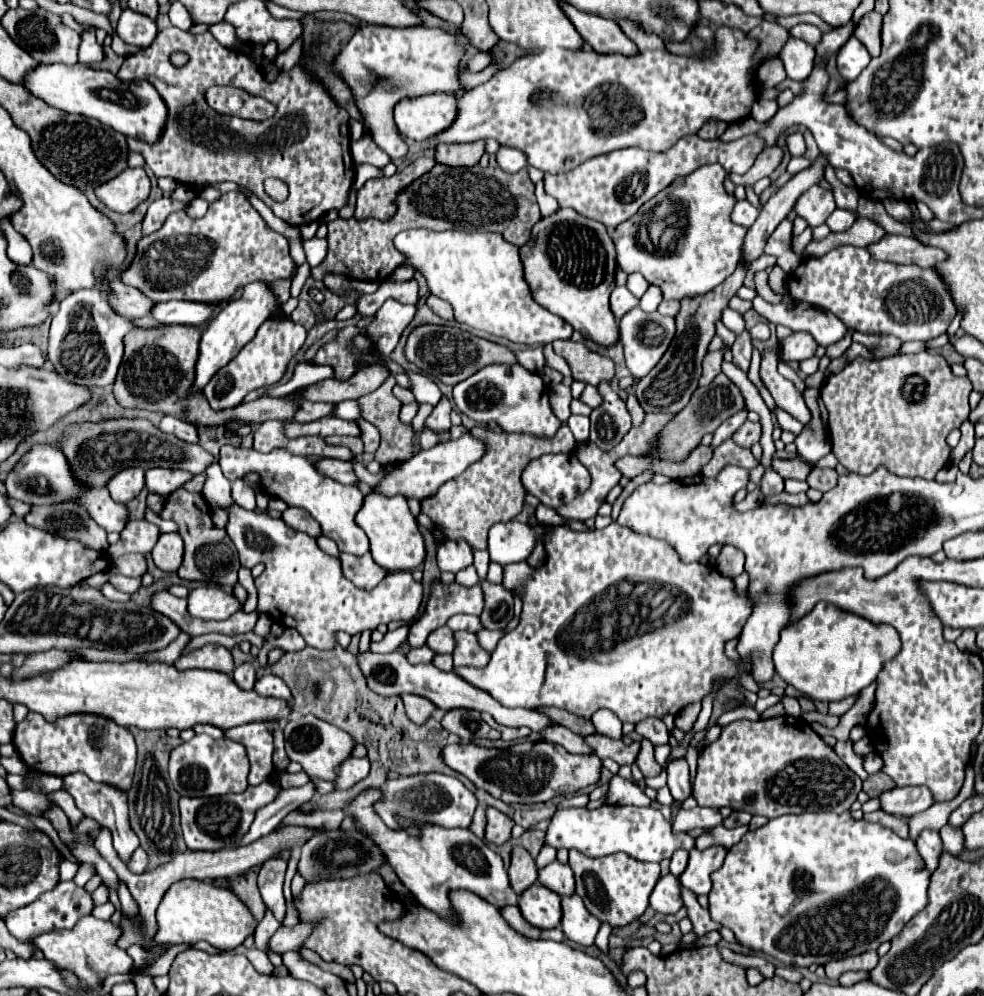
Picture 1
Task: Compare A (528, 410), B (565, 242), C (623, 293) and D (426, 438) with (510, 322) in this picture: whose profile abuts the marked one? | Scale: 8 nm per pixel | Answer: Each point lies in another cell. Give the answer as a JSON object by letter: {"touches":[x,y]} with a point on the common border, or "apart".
{"A":"apart","B":{"touches":[535,300]},"C":"apart","D":"apart"}

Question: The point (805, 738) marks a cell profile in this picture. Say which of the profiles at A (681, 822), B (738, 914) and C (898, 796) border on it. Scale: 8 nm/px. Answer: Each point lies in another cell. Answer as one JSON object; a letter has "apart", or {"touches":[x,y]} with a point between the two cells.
{"A":{"touches":[708,807]},"B":{"touches":[810,811]},"C":"apart"}

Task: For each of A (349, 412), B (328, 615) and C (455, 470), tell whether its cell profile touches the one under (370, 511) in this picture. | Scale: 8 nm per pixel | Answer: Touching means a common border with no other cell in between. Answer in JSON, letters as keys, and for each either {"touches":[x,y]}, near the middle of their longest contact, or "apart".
{"A":"apart","B":{"touches":[399,570]},"C":{"touches":[392,495]}}

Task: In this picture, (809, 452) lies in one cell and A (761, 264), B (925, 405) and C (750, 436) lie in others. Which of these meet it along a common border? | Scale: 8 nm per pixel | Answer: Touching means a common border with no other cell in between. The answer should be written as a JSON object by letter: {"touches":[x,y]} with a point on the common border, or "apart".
{"A":"apart","B":{"touches":[828,419]},"C":"apart"}

